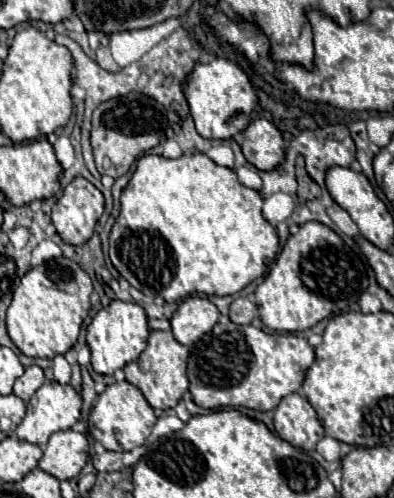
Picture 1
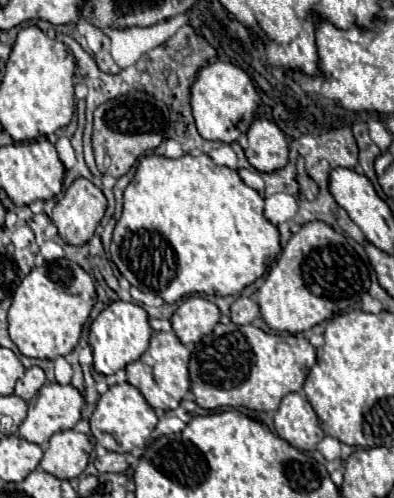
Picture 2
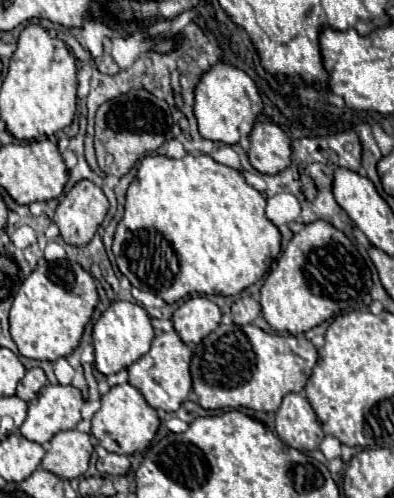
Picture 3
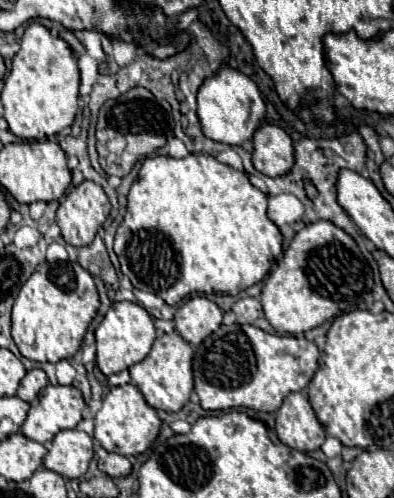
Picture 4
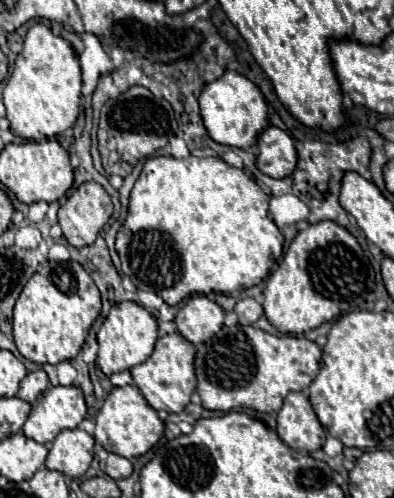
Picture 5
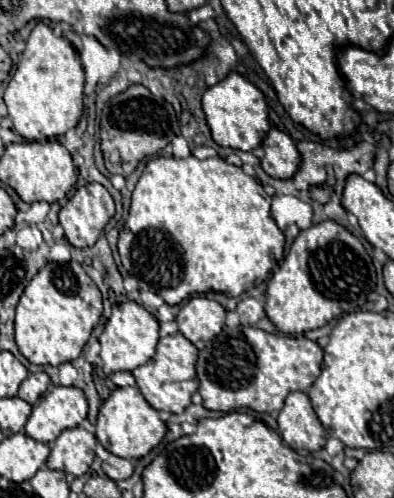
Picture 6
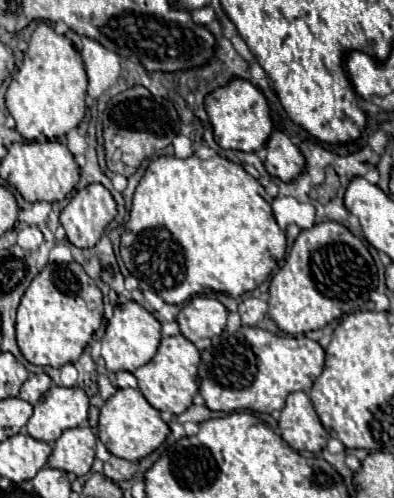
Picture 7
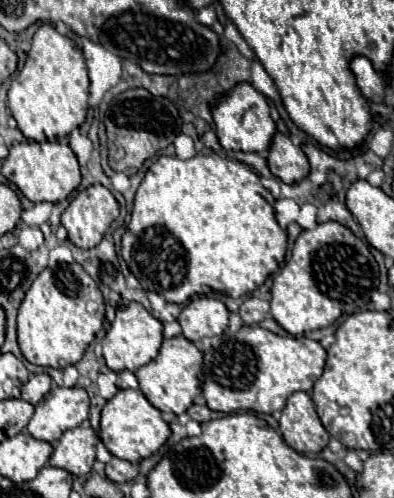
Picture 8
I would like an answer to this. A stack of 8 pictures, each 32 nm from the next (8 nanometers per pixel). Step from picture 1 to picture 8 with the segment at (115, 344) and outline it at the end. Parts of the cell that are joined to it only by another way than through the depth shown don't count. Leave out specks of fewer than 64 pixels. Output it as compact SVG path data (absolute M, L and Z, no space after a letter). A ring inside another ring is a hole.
M130 302L126 308L116 310L116 320L112 322L112 326L106 332L106 338L102 342L106 366L114 372L122 372L122 370L136 372L138 368L142 368L144 364L148 364L150 360L154 360L158 356L162 340L164 340L162 322L156 320L142 304Z

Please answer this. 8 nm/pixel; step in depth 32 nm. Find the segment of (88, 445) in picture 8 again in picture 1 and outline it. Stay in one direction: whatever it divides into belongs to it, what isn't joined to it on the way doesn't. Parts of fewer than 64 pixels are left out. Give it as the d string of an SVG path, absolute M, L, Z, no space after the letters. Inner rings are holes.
M64 430L50 436L38 466L58 480L70 480L82 472L88 462L90 444L86 434Z

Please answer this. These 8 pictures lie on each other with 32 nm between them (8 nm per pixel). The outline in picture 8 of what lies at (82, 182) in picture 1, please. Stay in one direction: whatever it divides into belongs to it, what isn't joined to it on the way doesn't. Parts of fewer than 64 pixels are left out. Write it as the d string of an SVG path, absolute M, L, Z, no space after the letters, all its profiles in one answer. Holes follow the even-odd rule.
M102 184L80 190L62 214L68 240L78 248L94 248L104 238L110 224L118 218L120 206L112 192Z

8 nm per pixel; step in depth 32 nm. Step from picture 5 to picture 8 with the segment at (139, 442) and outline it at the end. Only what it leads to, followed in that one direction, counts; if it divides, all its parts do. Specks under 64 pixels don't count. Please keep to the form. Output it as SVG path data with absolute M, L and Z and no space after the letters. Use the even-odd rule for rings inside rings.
M130 388L120 390L102 408L100 440L116 458L122 458L126 462L138 464L140 460L150 458L154 452L158 452L164 446L170 434L172 434L170 426L164 422L162 412L154 408L140 390L130 390Z

